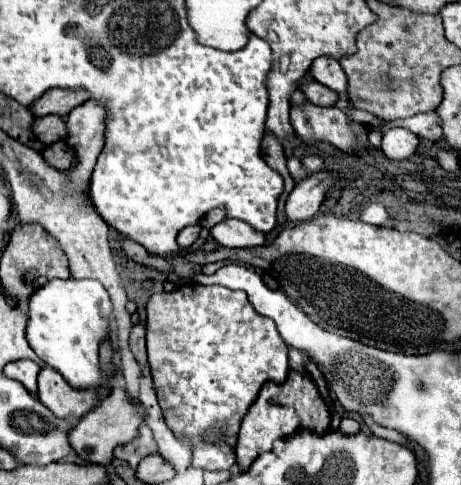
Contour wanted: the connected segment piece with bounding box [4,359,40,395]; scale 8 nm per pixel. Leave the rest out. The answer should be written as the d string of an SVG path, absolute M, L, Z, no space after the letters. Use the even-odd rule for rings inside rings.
M20 359L20 361L4 365L4 375L10 377L10 379L20 381L32 395L36 393L38 371L40 371L40 367L34 361L30 361L30 359Z

